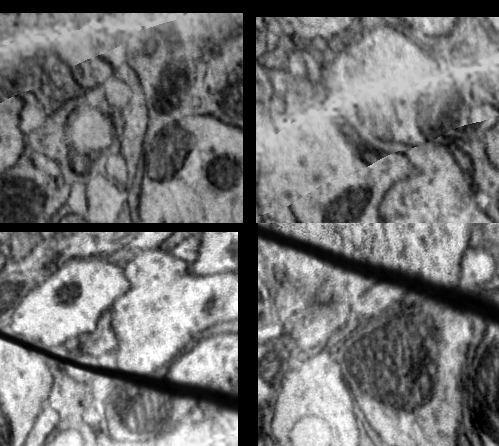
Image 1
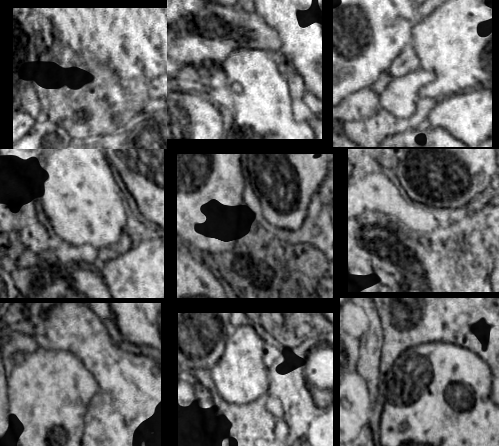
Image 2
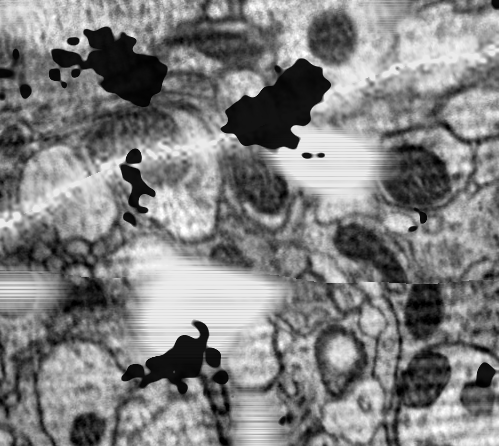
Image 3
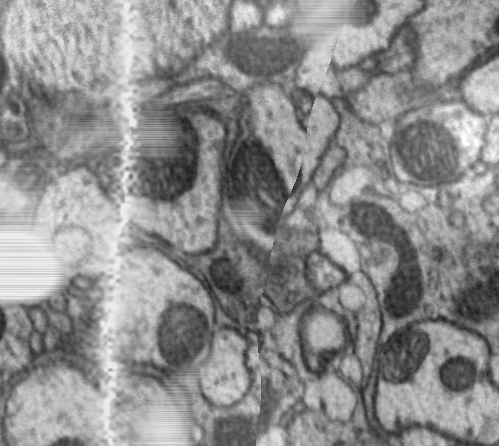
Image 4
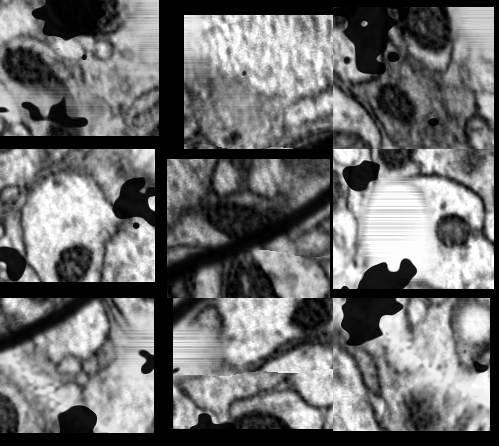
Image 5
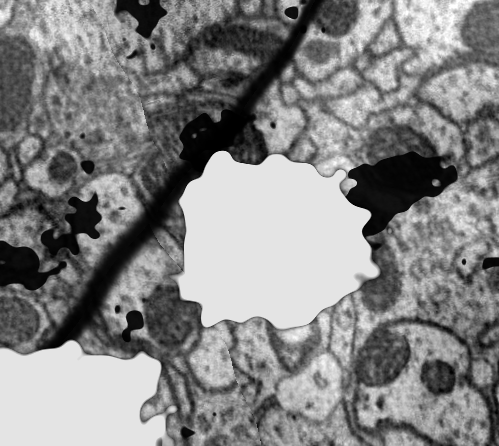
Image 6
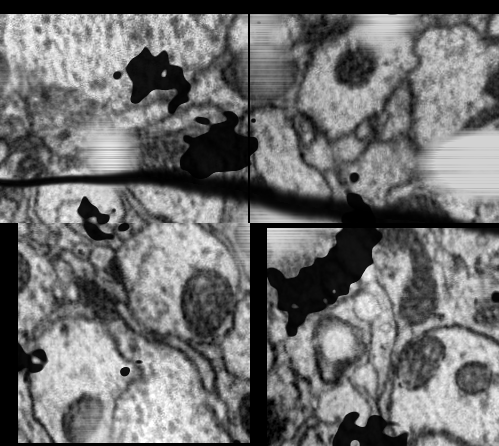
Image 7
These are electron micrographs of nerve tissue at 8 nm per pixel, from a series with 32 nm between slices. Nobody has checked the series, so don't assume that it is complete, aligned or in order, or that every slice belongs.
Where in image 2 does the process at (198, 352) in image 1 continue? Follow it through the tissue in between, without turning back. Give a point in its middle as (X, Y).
(470, 117)

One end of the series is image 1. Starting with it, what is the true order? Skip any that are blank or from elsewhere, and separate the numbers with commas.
1, 4, 7, 5, 3, 6, 2

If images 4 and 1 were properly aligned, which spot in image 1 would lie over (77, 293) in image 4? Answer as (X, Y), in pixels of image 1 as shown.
(316, 54)

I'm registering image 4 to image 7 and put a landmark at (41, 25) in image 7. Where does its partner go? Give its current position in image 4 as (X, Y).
(41, 24)

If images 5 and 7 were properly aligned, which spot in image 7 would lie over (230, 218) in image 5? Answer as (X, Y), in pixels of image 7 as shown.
(243, 75)

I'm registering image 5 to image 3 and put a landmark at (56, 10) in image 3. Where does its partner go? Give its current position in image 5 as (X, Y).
(240, 24)

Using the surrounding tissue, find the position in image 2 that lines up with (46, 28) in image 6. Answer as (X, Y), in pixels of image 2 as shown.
(41, 13)

